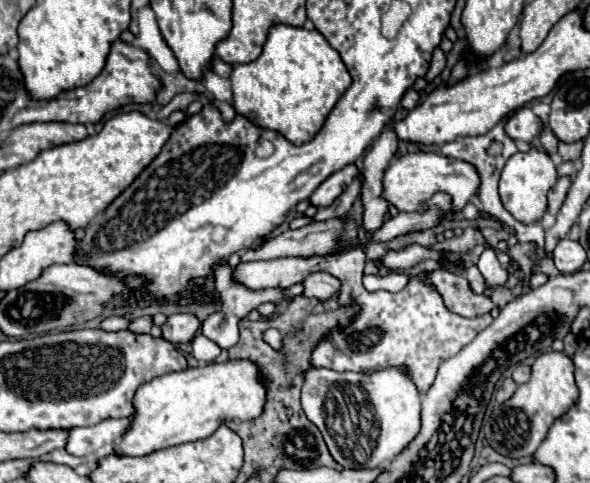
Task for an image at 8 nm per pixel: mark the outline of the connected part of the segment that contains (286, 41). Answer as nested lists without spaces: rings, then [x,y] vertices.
[[[276,24],[268,30],[262,54],[248,64],[236,64],[230,82],[234,92],[234,110],[238,114],[244,114],[248,120],[256,122],[256,126],[276,130],[292,144],[300,146],[318,134],[352,78],[340,54],[318,30]]]

